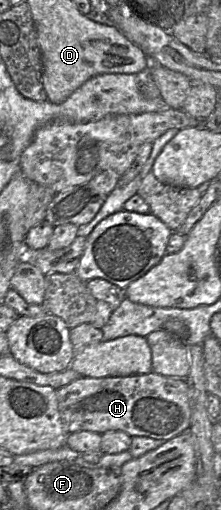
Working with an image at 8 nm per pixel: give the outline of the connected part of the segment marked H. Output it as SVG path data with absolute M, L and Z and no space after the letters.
M153 372L125 377L80 377L57 389L58 411L67 434L120 430L133 436L169 441L188 432L191 423L189 389L185 379Z

